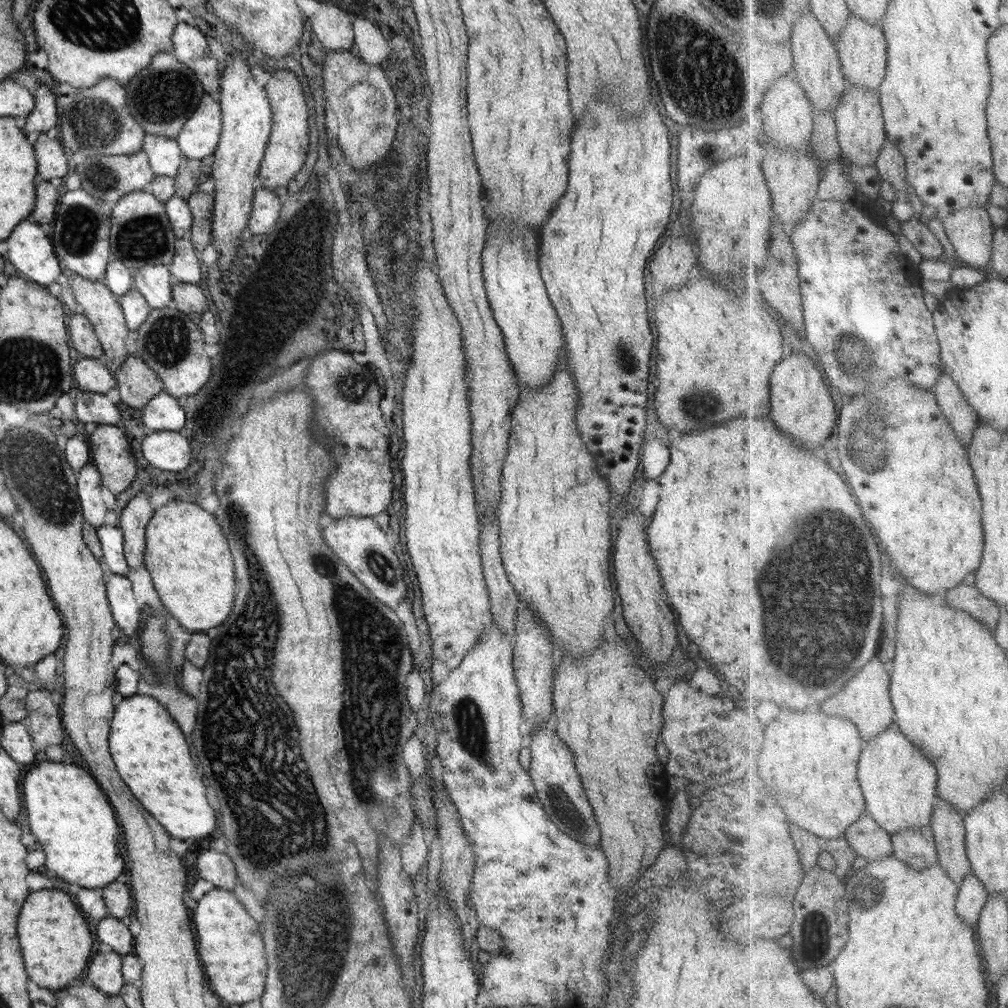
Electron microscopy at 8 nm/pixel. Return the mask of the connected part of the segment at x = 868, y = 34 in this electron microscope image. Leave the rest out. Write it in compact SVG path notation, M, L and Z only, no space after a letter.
M853 13L850 25L838 42L838 48L842 50L842 61L849 84L879 91L889 73L889 38L884 25L870 23Z

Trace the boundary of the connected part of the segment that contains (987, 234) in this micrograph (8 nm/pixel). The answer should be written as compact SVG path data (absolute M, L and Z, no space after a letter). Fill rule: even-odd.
M988 205L952 213L945 225L960 255L960 264L991 271L998 228L990 216Z

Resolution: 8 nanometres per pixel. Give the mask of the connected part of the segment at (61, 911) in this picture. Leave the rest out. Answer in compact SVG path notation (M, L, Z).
M40 890L26 898L18 916L18 940L30 980L48 990L59 991L68 987L68 982L82 974L92 956L88 922L70 896L58 890Z

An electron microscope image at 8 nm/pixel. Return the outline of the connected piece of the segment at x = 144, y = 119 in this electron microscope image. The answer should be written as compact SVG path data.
M156 53L152 62L125 86L130 114L147 134L176 138L202 98L198 77L173 53Z

